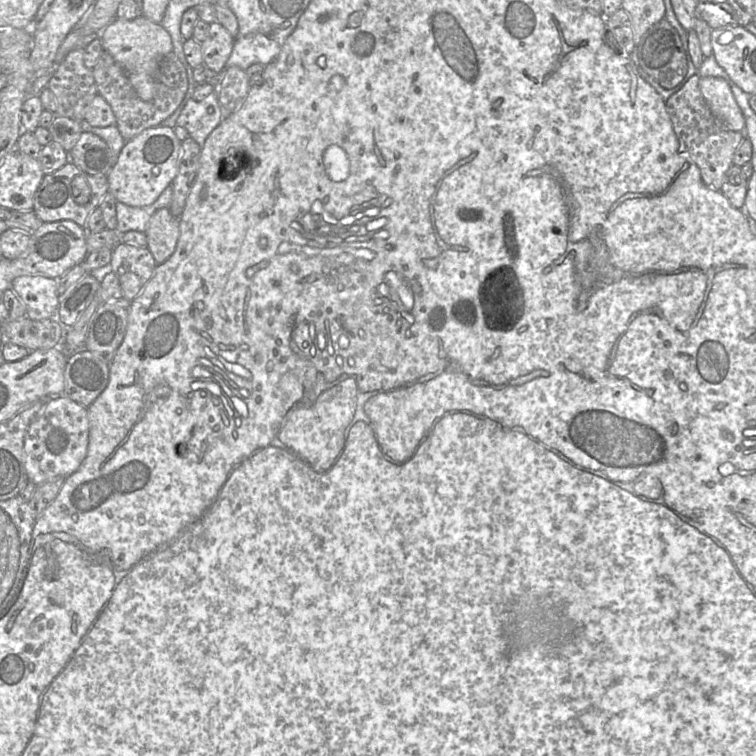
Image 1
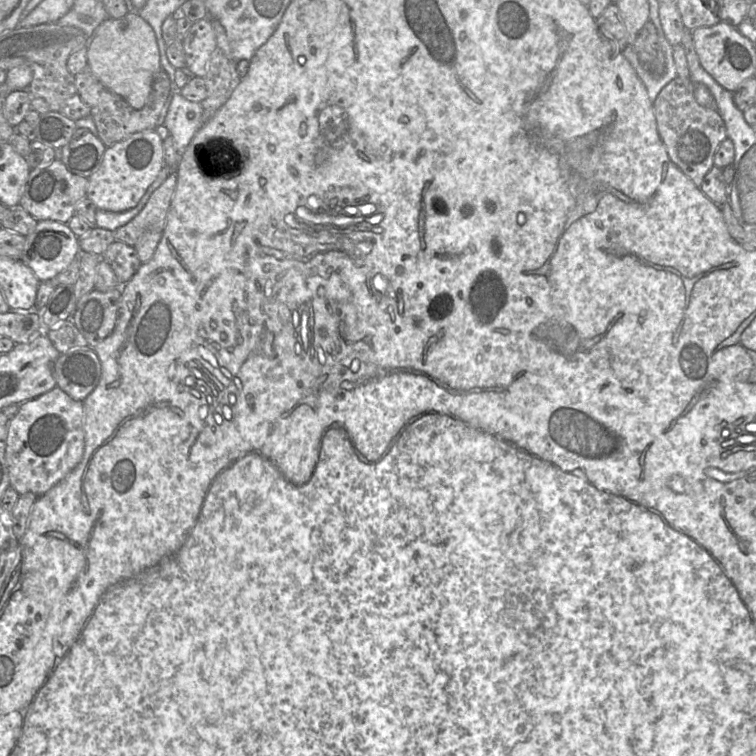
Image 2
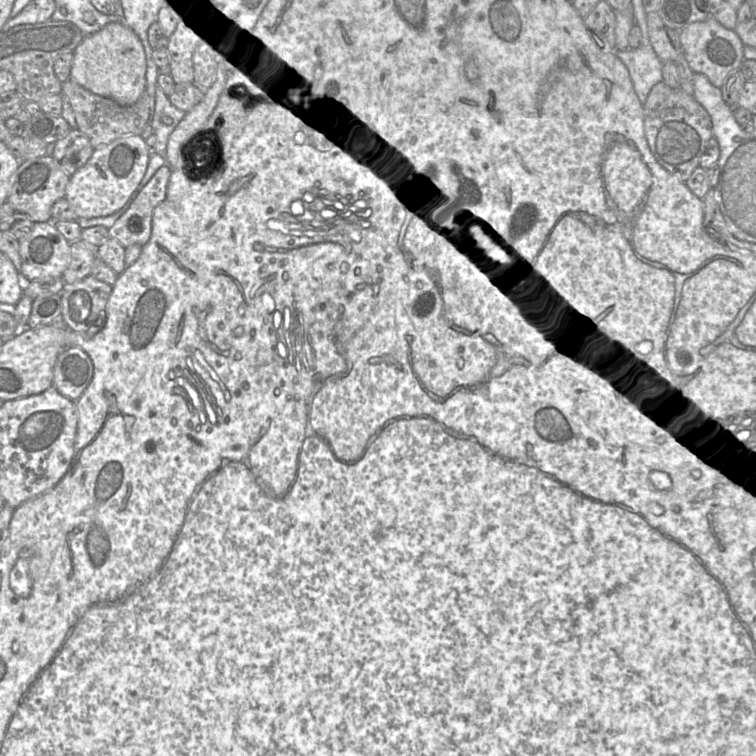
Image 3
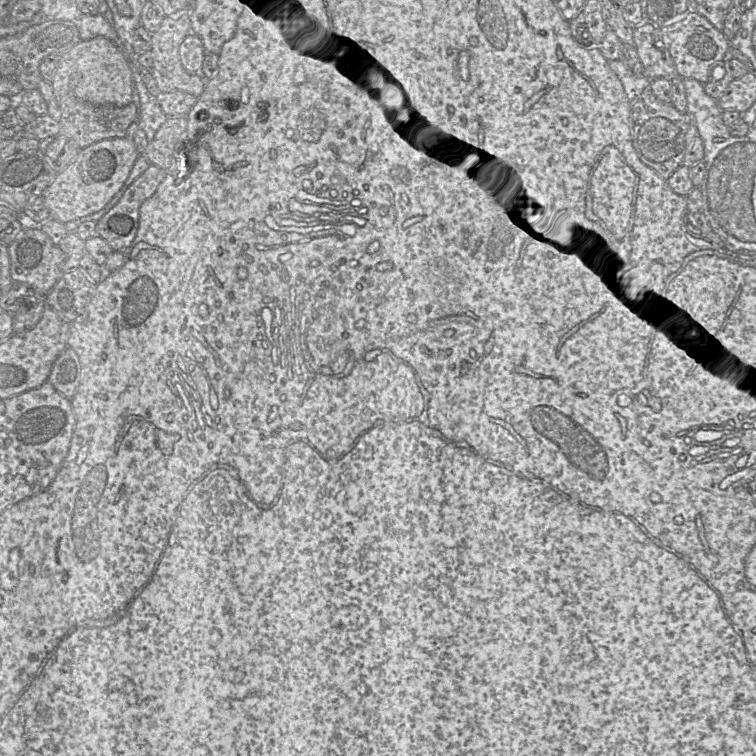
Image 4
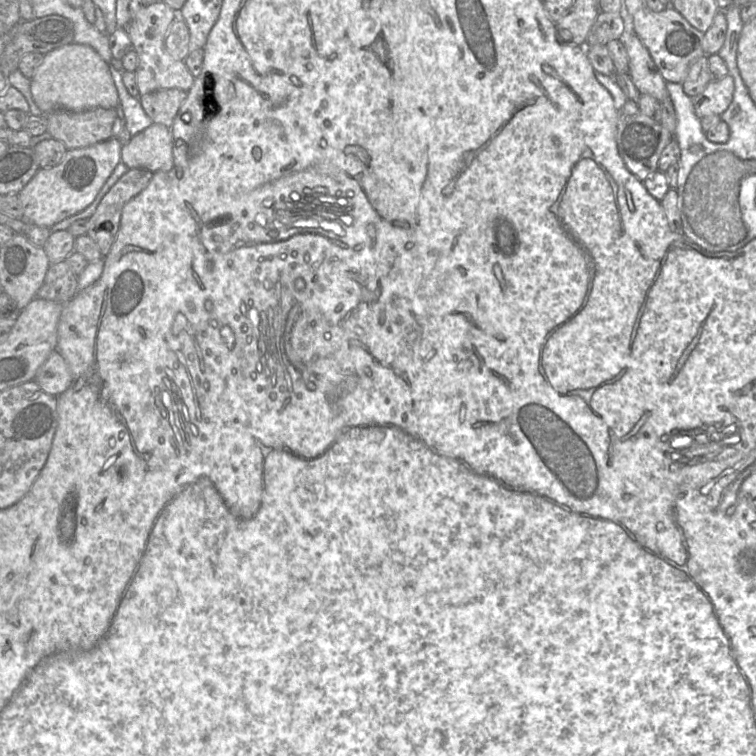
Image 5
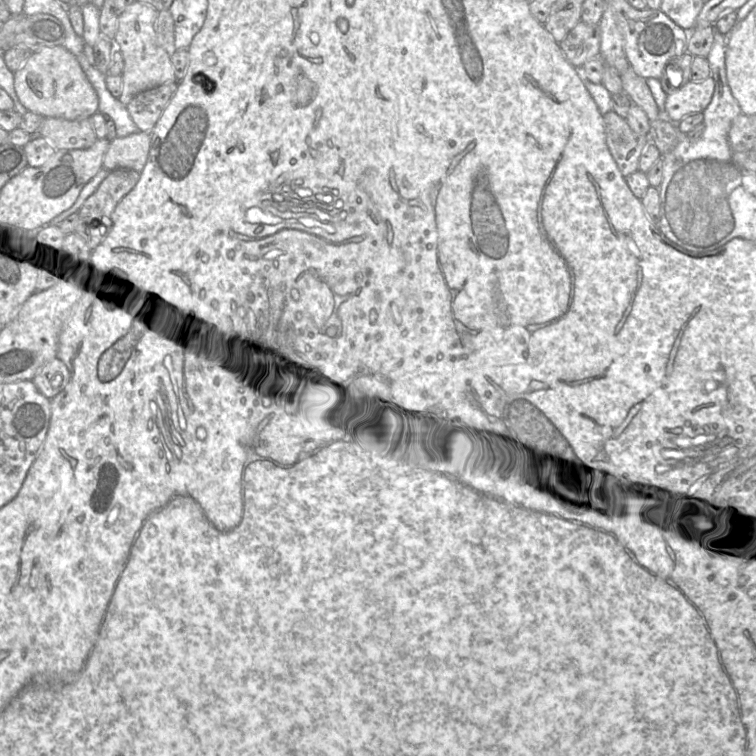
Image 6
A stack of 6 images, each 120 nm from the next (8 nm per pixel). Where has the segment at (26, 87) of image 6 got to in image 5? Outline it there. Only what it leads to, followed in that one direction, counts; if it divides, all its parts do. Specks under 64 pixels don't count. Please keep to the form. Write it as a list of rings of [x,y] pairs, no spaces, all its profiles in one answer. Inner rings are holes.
[[[72,42],[46,53],[30,78],[30,83],[32,98],[45,114],[59,109],[80,112],[94,108],[113,109],[119,105],[109,63],[85,44]]]

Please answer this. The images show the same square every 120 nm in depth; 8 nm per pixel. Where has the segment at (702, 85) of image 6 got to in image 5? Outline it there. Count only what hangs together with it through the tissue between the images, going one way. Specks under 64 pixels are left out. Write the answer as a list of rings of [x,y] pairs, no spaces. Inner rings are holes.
[[[730,75],[714,78],[701,94],[692,97],[695,114],[699,118],[721,115],[731,105],[734,89],[734,80]]]

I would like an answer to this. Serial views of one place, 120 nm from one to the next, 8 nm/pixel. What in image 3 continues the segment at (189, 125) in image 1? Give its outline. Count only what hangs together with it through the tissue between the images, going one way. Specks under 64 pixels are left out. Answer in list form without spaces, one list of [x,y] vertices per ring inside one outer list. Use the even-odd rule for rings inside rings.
[[[159,86],[155,89],[155,105],[150,125],[156,136],[156,145],[153,152],[165,155],[170,134],[187,112],[175,107]]]

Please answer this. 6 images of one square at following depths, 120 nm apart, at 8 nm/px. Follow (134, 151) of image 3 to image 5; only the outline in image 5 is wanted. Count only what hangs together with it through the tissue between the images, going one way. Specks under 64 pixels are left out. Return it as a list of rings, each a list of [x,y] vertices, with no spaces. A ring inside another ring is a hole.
[[[110,138],[96,144],[69,149],[63,160],[52,168],[40,168],[18,193],[23,219],[34,226],[50,228],[54,224],[86,209],[95,200],[116,166],[121,162],[123,144]]]

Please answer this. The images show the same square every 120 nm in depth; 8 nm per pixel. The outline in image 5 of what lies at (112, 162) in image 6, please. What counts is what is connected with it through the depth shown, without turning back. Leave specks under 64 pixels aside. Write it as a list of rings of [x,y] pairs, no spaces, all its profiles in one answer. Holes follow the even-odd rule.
[[[152,124],[123,144],[121,162],[129,169],[146,169],[153,173],[173,166],[173,136],[170,127]]]

